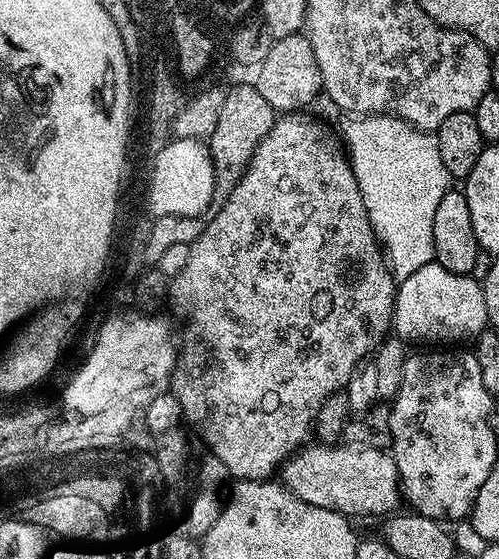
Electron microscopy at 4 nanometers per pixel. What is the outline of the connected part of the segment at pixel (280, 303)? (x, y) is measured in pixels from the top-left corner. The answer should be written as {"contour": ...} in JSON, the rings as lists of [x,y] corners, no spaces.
{"contour":[[[295,112],[275,117],[274,127],[268,136],[264,136],[264,140],[260,140],[252,160],[242,173],[242,179],[231,194],[225,195],[223,202],[226,203],[215,212],[211,222],[203,225],[202,235],[190,243],[188,264],[184,264],[184,268],[180,268],[180,272],[168,282],[169,305],[174,305],[175,312],[186,321],[186,327],[180,330],[178,363],[172,375],[174,401],[182,409],[185,425],[202,437],[203,444],[218,457],[219,464],[231,474],[231,479],[244,482],[273,479],[287,460],[307,445],[309,438],[306,437],[311,437],[320,404],[346,386],[358,363],[377,350],[382,339],[391,333],[394,320],[396,279],[386,265],[382,243],[368,220],[364,196],[356,184],[347,151],[339,135],[337,138],[324,123],[308,115],[306,112]]]}

